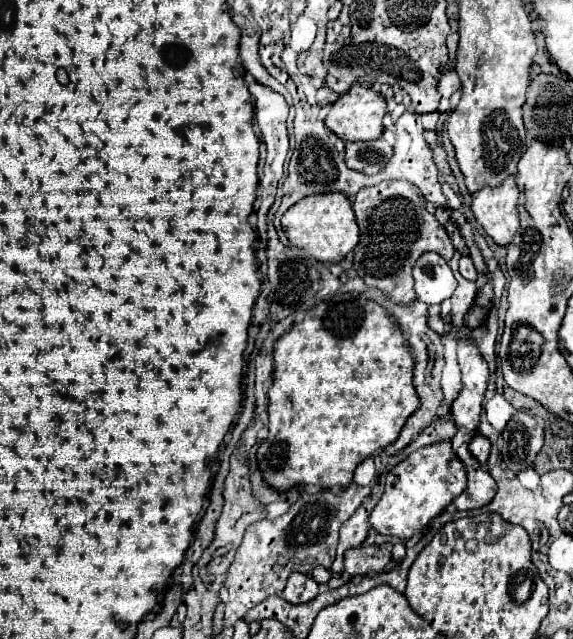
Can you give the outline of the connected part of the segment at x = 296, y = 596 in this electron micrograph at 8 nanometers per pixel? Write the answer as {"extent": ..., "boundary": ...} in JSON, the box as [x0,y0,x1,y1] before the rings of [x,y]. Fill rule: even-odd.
{"extent":[281,572,319,604],"boundary":[[[295,572],[293,576],[289,576],[281,596],[291,604],[307,604],[319,596],[319,586],[309,574]]]}

